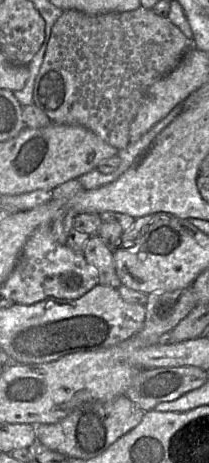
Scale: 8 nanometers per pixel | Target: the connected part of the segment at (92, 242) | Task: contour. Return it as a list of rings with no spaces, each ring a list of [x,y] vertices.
[[[90,236],[83,250],[87,263],[98,273],[98,284],[118,289],[122,286],[115,269],[113,252],[97,236]]]

